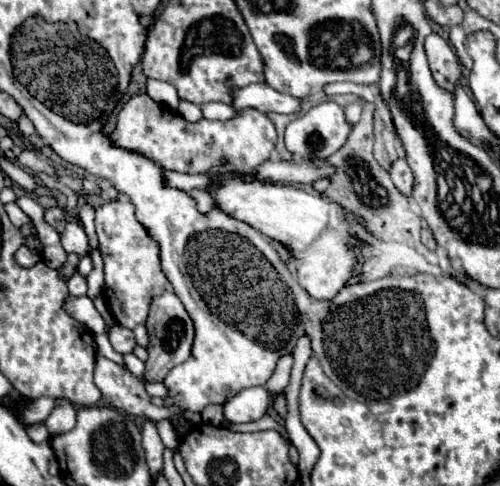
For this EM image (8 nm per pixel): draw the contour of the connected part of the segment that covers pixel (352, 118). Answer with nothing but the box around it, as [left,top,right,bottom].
[346,99,364,123]

